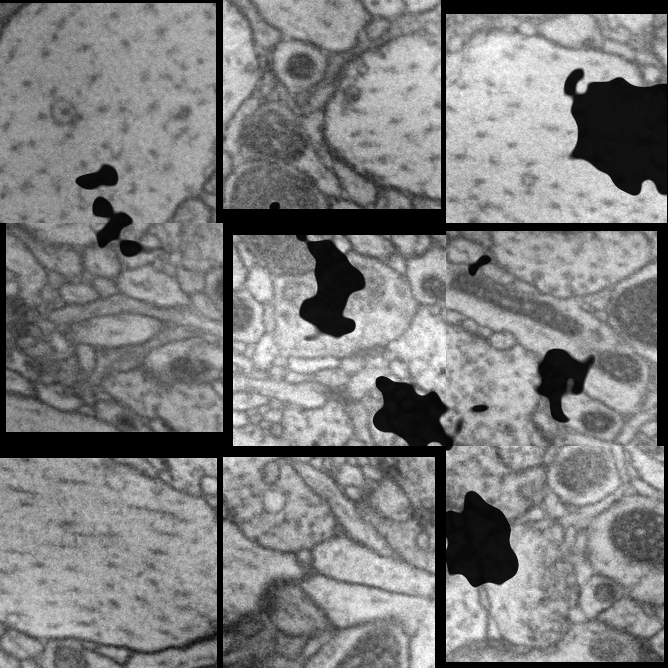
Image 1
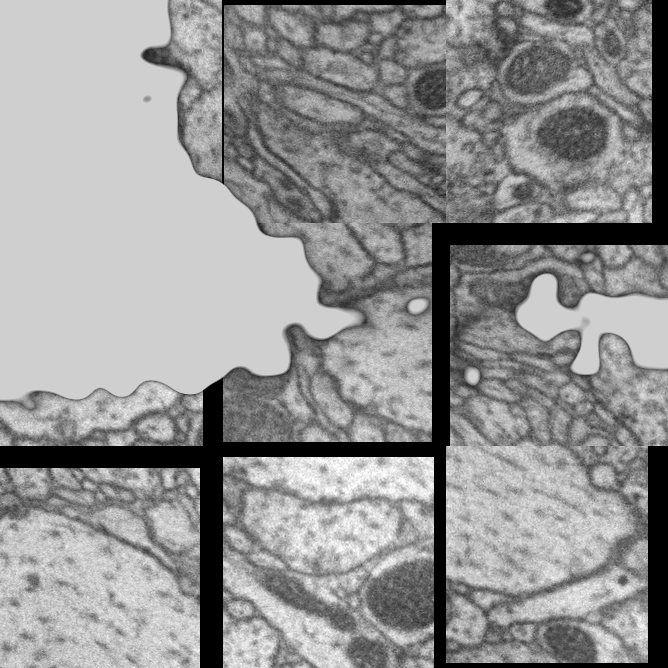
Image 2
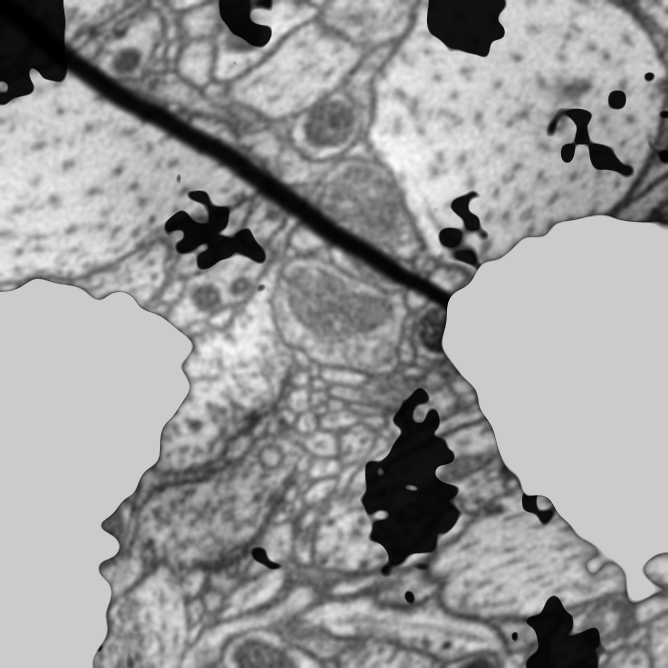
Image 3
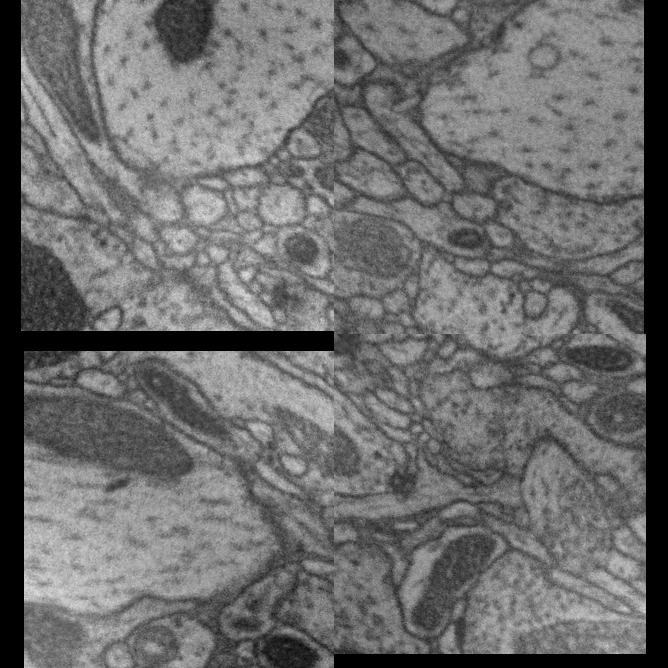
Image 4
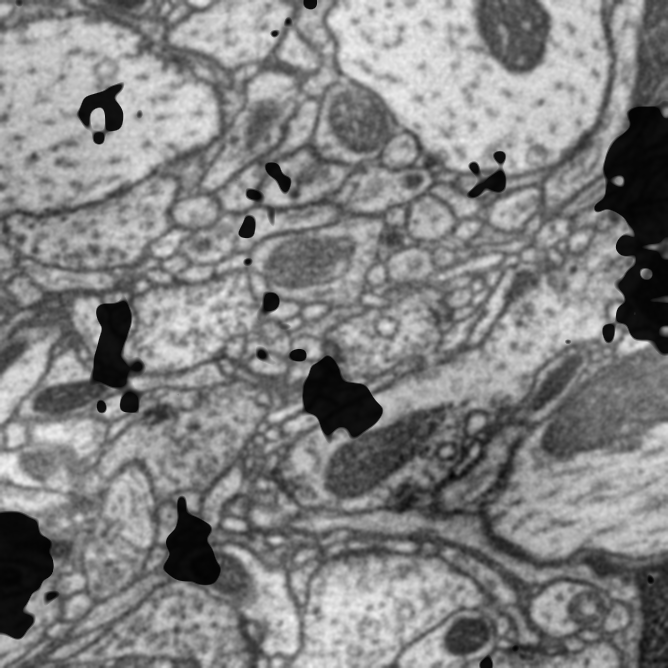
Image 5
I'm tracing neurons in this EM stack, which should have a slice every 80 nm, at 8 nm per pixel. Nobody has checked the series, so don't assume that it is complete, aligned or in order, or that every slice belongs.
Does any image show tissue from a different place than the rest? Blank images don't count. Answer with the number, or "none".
none

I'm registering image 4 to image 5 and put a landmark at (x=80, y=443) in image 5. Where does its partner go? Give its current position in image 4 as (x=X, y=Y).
(x=588, y=397)

